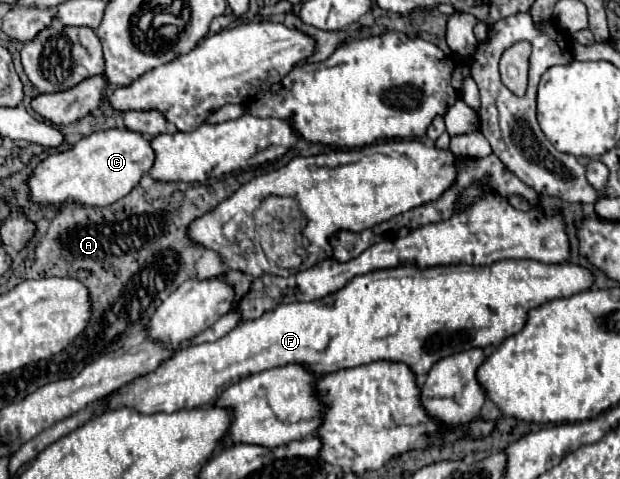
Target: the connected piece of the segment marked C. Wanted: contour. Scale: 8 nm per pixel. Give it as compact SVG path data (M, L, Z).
M105 129L83 137L71 149L47 155L29 173L29 193L31 201L45 207L57 205L87 205L87 207L107 207L139 183L139 179L151 169L155 153L151 151L149 137L129 129Z

